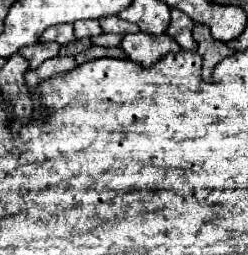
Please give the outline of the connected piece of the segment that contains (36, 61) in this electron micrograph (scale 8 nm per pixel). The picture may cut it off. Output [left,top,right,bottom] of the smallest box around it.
[19,42,59,68]

